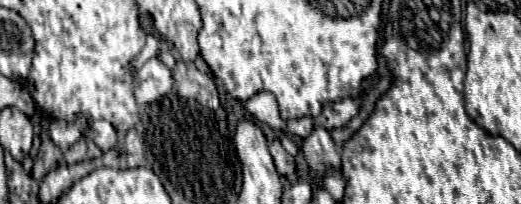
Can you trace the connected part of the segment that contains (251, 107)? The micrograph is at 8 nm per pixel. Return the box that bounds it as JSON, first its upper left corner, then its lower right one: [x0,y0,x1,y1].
[243,92,285,132]

